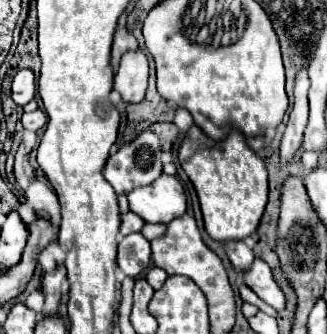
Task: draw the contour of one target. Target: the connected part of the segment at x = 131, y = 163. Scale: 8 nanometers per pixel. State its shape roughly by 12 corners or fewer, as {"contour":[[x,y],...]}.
{"contour":[[146,129],[110,155],[104,177],[118,195],[162,173],[158,137]]}

